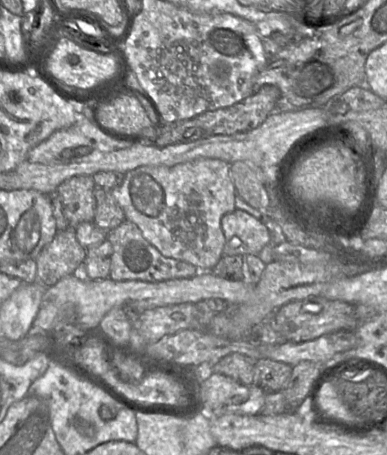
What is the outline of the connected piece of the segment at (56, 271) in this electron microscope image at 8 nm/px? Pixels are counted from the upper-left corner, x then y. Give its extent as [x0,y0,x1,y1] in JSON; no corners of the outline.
[35,227,86,287]

